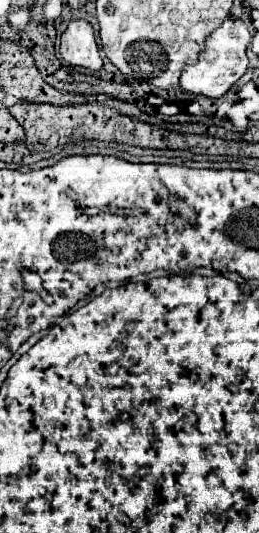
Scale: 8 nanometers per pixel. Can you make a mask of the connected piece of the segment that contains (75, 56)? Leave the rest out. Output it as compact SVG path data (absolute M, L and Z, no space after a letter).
M71 21L65 33L61 35L61 57L73 67L85 67L91 71L99 71L103 67L93 27L83 21Z

